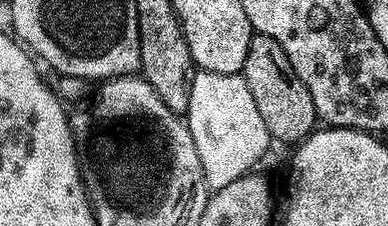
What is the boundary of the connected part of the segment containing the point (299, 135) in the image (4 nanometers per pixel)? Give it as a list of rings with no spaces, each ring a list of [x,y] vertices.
[[[252,33],[249,52],[245,56],[241,73],[245,83],[249,84],[249,91],[253,94],[254,103],[261,112],[270,137],[276,143],[279,141],[298,144],[312,134],[317,126],[313,96],[309,96],[309,88],[301,84],[301,76],[293,72],[293,64],[289,64],[285,48],[281,48],[281,44],[273,40],[273,36]]]

